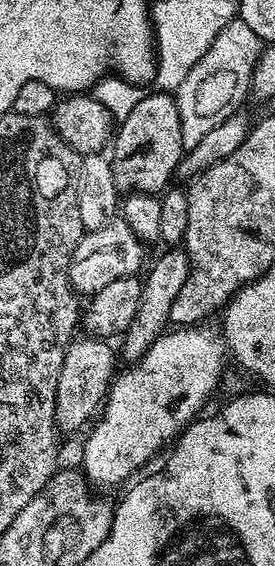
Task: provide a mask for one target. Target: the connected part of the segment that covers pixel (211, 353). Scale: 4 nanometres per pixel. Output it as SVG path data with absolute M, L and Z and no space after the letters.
M204 328L169 329L156 339L156 343L150 346L142 357L124 368L128 370L122 371L121 374L119 371L113 377L102 413L87 431L88 439L84 442L82 473L93 487L116 486L124 481L127 483L139 466L146 465L164 445L167 447L179 438L185 428L201 417L203 410L200 409L215 392L216 385L220 382L220 373L224 370L224 346L210 331L200 329Z

